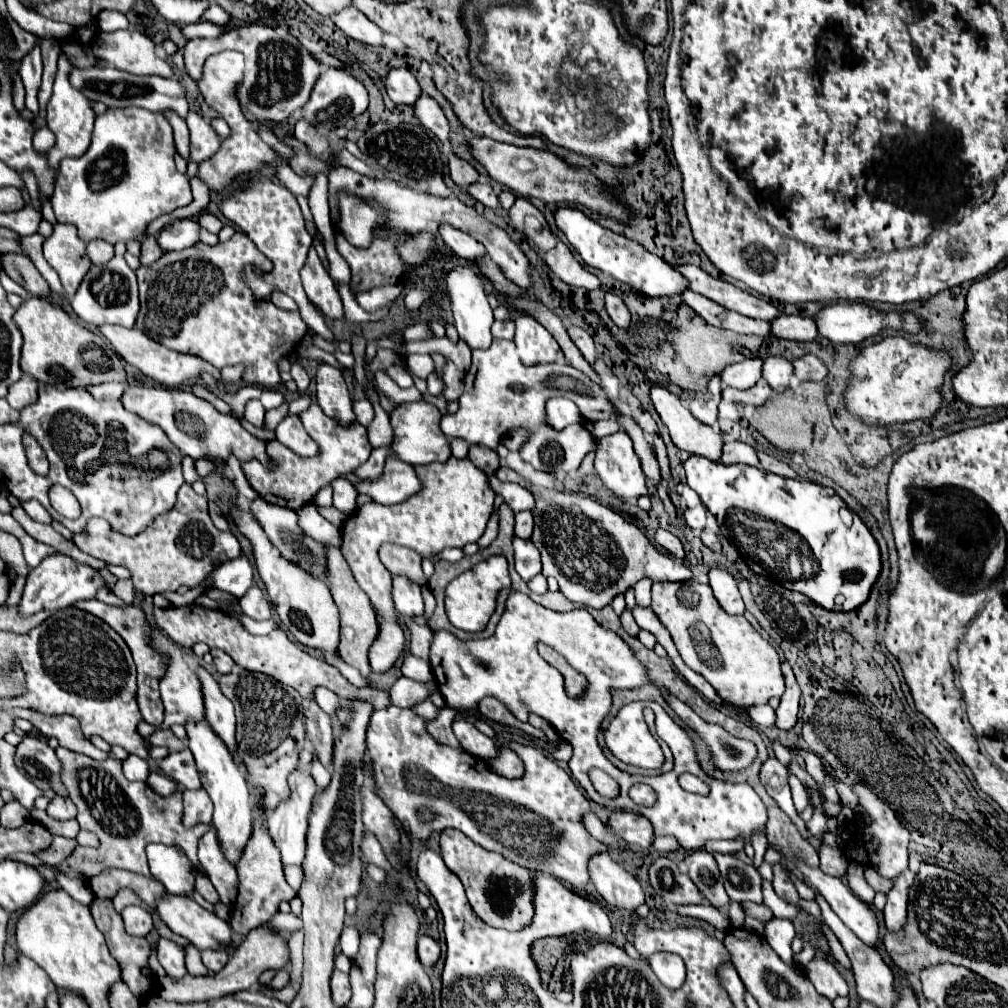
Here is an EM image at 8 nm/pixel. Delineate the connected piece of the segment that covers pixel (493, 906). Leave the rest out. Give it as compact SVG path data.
M443 830L439 846L447 868L459 876L459 880L465 886L467 898L471 902L471 908L483 922L487 922L493 928L505 928L505 930L521 930L525 924L531 922L533 874L527 872L527 868L509 862L497 852L489 852L473 844L473 840L465 838L465 834L461 834L459 830Z

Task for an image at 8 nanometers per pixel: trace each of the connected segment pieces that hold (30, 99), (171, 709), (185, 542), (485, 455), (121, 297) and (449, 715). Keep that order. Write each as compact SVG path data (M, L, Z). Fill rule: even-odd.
M35 46L23 60L21 60L21 68L19 68L19 76L25 84L27 90L27 100L25 100L25 108L31 110L33 114L39 112L37 106L37 90L41 84L41 72L43 72L43 58L41 58L41 48Z
M151 626L149 638L151 638L151 646L153 646L159 654L167 656L169 662L167 662L165 676L163 676L161 682L159 682L161 700L163 700L163 704L165 704L165 720L163 720L161 726L153 726L141 720L139 732L143 734L144 738L149 737L158 729L170 729L173 724L185 724L189 718L191 718L191 720L203 720L203 718L205 718L201 684L199 684L199 678L197 678L196 674L197 666L202 663L202 658L193 653L188 654L184 652L175 642L171 642L169 636L165 636L161 630L157 630L157 626Z
M183 484L179 488L175 508L163 516L157 516L153 526L135 538L113 532L109 522L103 518L91 518L87 522L87 534L73 538L77 548L91 554L93 558L105 560L107 564L115 566L125 566L131 572L135 590L149 596L165 590L175 592L179 586L197 588L207 582L215 566L233 558L241 558L239 540L231 532L213 528L207 512L207 498L195 494L189 484Z
M473 444L469 448L469 460L477 468L481 468L483 472L487 472L487 474L493 474L493 470L499 468L499 456L497 456L497 452L491 450L491 448L487 448L487 446L481 446L481 444Z
M119 242L115 246L115 256L105 264L93 264L89 272L85 274L83 282L79 284L71 306L73 312L93 328L99 328L103 324L121 324L125 328L133 328L137 314L139 314L139 292L137 292L137 278L135 272L127 266L125 258L125 244Z
M443 706L443 708L439 708L437 718L427 720L425 724L427 724L427 730L429 730L429 734L431 734L433 740L437 740L437 742L441 742L441 744L447 744L447 746L451 746L451 748L463 750L461 744L455 740L455 734L453 734L453 730L451 730L453 718L455 718L457 714L461 714L461 712L459 712L459 710L449 710L449 706Z

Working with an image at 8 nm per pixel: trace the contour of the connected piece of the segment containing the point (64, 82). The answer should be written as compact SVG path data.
M59 54L59 66L55 74L55 84L53 84L53 96L47 104L47 128L55 134L55 146L47 152L47 162L49 168L57 174L57 166L63 158L79 158L85 154L85 150L91 144L91 132L93 132L93 122L95 122L95 110L93 102L87 100L79 90L75 90L69 82L69 74L73 70L73 62L67 58L67 54Z

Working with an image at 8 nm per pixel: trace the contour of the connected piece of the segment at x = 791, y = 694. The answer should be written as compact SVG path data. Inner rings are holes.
M783 658L783 674L785 674L785 694L781 698L781 704L777 708L777 728L791 730L797 722L797 712L799 712L799 698L801 698L801 688L797 684L797 678L789 666L789 662Z

